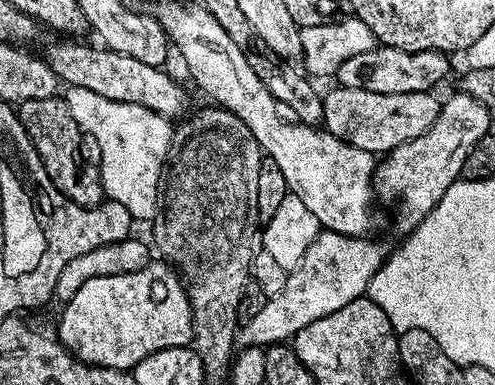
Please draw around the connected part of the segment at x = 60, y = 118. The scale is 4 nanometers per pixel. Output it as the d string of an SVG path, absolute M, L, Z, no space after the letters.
M55 96L44 100L24 100L17 103L16 113L22 133L34 145L34 152L41 169L45 170L50 183L64 197L81 206L98 206L104 200L101 181L81 182L78 179L78 161L82 158L82 138L84 132L76 124L76 116L72 116L72 108L68 108L65 97Z

